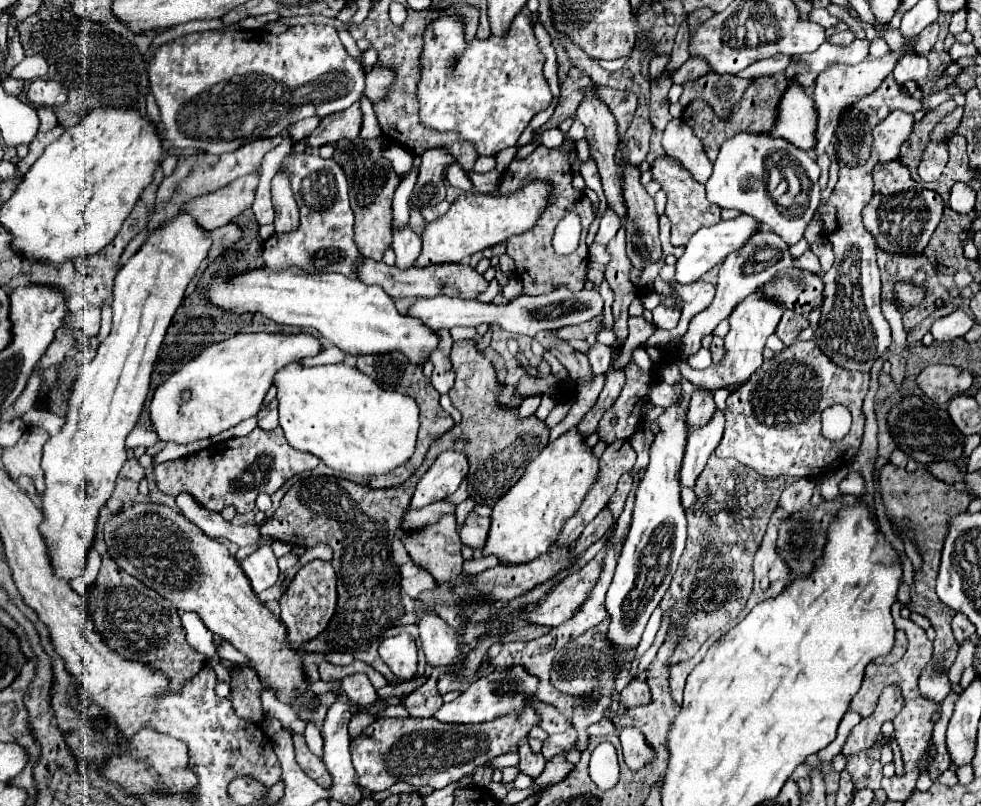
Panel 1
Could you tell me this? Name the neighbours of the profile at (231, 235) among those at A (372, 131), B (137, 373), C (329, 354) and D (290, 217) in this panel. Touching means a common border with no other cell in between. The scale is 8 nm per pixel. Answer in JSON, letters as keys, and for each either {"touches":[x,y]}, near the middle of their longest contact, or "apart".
{"A":"apart","B":{"touches":[211,244]},"C":"apart","D":"apart"}

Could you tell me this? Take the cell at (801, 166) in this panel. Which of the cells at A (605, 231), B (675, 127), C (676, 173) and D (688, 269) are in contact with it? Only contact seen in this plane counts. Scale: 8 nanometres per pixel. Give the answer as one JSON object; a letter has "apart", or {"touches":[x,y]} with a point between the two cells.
{"A":"apart","B":{"touches":[710,174]},"C":{"touches":[709,200]},"D":{"touches":[752,216]}}

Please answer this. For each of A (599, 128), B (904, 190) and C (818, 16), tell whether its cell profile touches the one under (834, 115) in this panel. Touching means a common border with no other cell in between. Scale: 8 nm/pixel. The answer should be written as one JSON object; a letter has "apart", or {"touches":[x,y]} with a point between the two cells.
{"A":"apart","B":"apart","C":"apart"}

